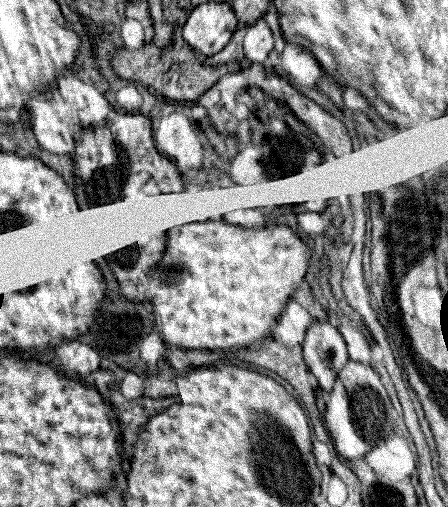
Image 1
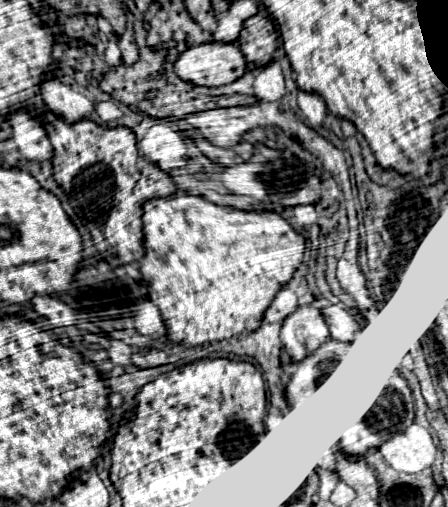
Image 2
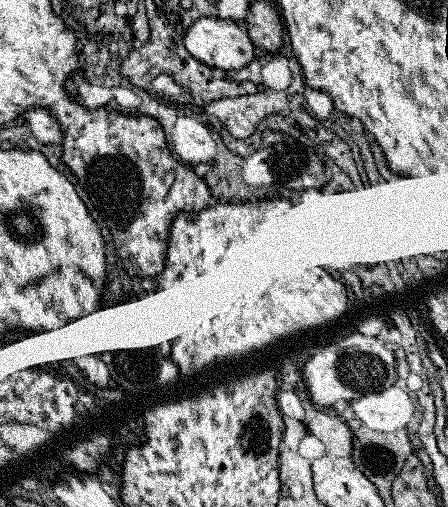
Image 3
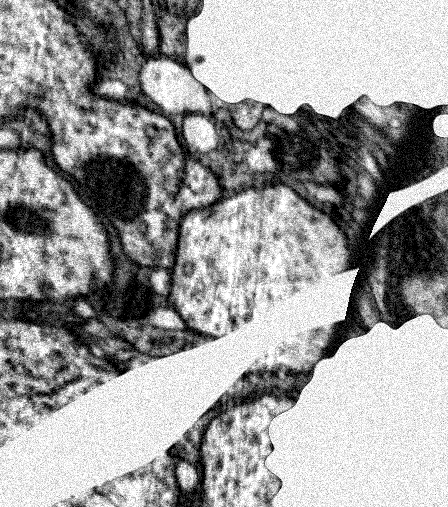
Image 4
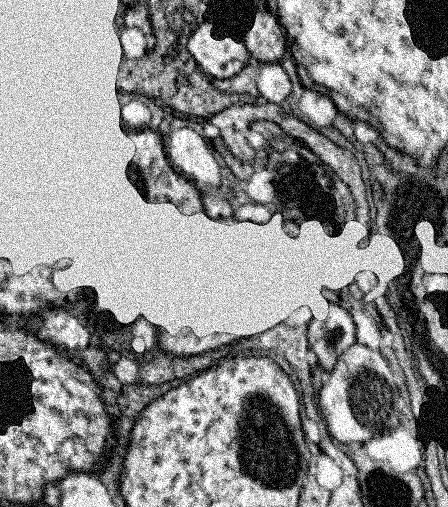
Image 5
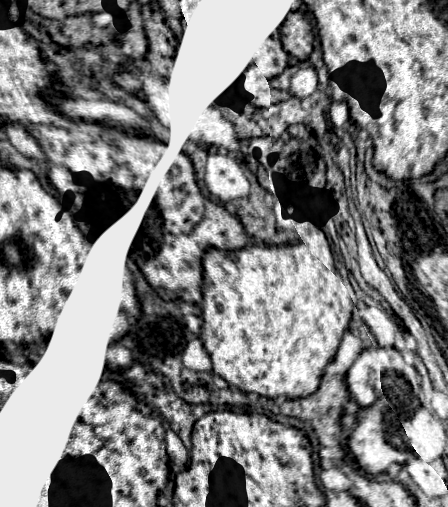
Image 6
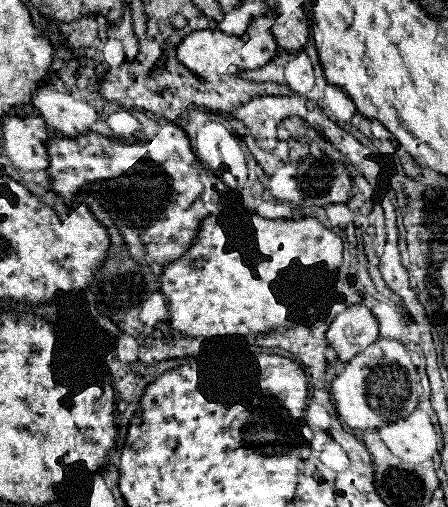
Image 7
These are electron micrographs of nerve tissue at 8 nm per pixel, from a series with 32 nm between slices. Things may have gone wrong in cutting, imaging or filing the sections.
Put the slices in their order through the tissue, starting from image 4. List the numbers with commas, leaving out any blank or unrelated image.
4, 6, 3, 2, 7, 1, 5

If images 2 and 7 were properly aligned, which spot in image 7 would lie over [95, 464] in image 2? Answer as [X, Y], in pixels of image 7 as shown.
[103, 475]

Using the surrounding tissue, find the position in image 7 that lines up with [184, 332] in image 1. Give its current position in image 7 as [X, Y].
[193, 320]

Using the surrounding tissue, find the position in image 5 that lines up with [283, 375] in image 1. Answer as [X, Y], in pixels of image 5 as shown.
[282, 353]

